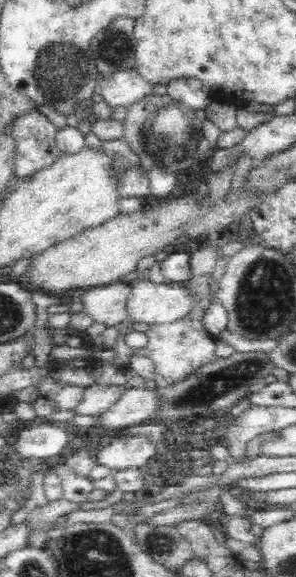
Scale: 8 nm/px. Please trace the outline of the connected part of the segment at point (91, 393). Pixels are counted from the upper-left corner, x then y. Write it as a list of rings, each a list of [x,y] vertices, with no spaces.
[[[92,384],[83,392],[83,398],[78,406],[73,406],[68,412],[77,412],[77,414],[89,414],[95,416],[99,412],[105,412],[111,408],[111,404],[119,398],[119,394],[129,385],[103,386],[102,384]]]

